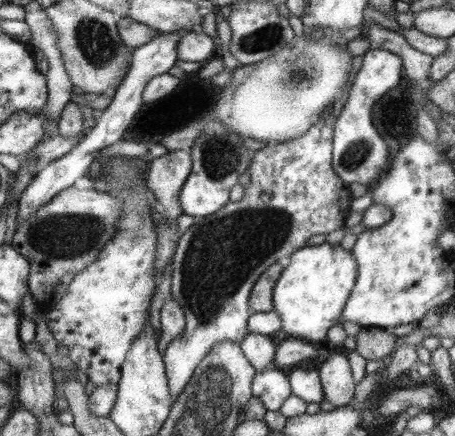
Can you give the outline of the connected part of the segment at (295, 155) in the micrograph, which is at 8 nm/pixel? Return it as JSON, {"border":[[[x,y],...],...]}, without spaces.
{"border":[[[319,119],[295,140],[269,143],[263,149],[255,151],[247,171],[250,184],[244,186],[243,198],[236,202],[229,201],[213,214],[194,217],[194,224],[180,237],[172,260],[170,289],[175,302],[183,309],[186,327],[183,334],[163,349],[166,375],[169,377],[170,393],[174,400],[177,400],[177,395],[183,394],[196,366],[199,366],[215,344],[240,341],[248,333],[248,318],[251,314],[248,298],[259,276],[271,264],[277,263],[279,258],[290,257],[296,250],[305,247],[311,236],[327,235],[344,228],[353,198],[349,187],[339,179],[332,167],[334,119]]]}

